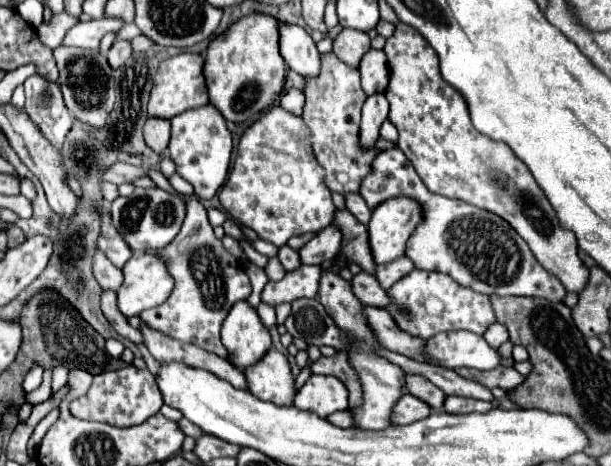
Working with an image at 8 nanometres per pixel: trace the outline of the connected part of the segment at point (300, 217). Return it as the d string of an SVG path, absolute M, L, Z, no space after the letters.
M268 110L242 134L236 160L228 172L224 186L218 190L218 198L222 208L234 220L238 220L242 226L252 228L262 240L268 240L276 246L284 246L292 236L324 230L326 226L330 226L336 212L330 190L326 188L320 166L312 154L310 132L306 130L302 118L290 116L284 110Z

